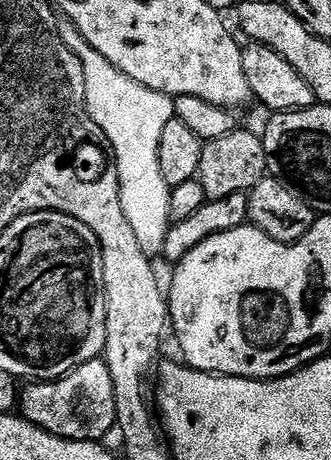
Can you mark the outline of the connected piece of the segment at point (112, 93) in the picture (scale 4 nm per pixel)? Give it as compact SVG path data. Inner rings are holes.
M67 22L60 24L60 33L70 50L82 62L86 78L86 102L88 112L98 122L112 144L118 166L122 210L126 210L126 222L138 238L138 246L148 257L156 258L164 251L166 234L170 223L170 189L166 178L162 178L162 166L158 164L158 141L162 129L176 115L173 97L150 90L134 78L122 74L98 50L91 48L79 30Z

